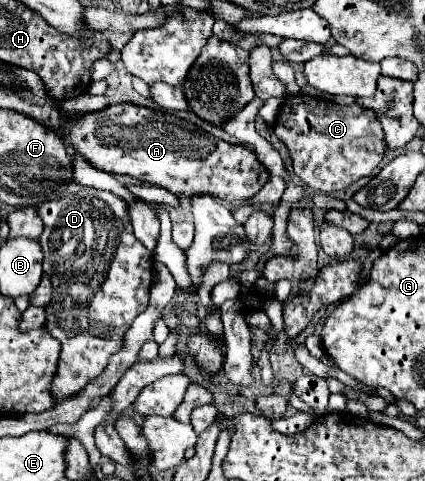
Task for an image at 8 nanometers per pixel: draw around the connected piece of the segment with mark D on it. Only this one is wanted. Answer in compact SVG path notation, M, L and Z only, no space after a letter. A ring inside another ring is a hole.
M91 189L89 193L93 193L93 197L63 197L59 201L45 201L43 205L37 205L39 217L45 223L45 231L39 237L45 253L43 271L51 277L55 293L51 305L47 307L45 327L61 341L63 347L53 381L57 401L75 395L105 369L111 353L119 351L127 325L131 325L131 321L147 307L147 293L153 281L153 257L133 237L125 201L107 191ZM77 277L95 277L95 283L83 283Z

